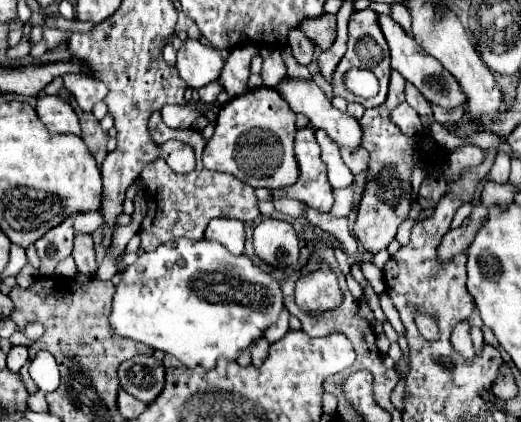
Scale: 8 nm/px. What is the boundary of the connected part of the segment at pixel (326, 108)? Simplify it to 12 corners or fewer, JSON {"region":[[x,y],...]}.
{"region":[[312,78],[276,86],[292,112],[326,130],[338,146],[358,148],[362,128],[336,110]]}

